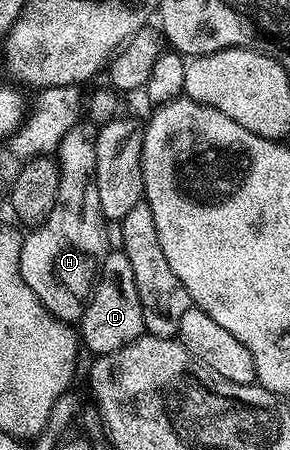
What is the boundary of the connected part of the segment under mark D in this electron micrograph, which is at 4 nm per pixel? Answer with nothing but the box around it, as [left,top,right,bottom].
[78,249,145,356]

